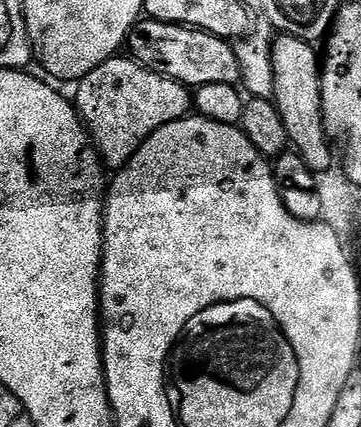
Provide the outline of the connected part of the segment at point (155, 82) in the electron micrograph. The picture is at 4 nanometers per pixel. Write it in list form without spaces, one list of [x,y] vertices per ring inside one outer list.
[[[116,57],[97,65],[93,73],[79,80],[74,91],[73,102],[78,110],[79,118],[83,120],[84,128],[91,136],[91,142],[99,152],[100,160],[111,169],[125,166],[137,153],[140,145],[150,135],[157,133],[157,129],[178,119],[186,119],[193,111],[192,88],[173,77],[165,77],[161,73],[141,66],[136,59],[130,57]]]

